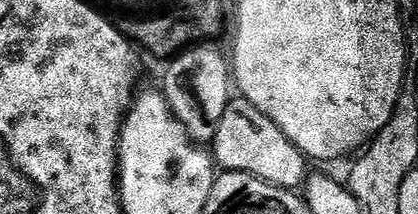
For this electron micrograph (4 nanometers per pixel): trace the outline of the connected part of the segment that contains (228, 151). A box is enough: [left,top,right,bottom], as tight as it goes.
[211,98,307,190]

